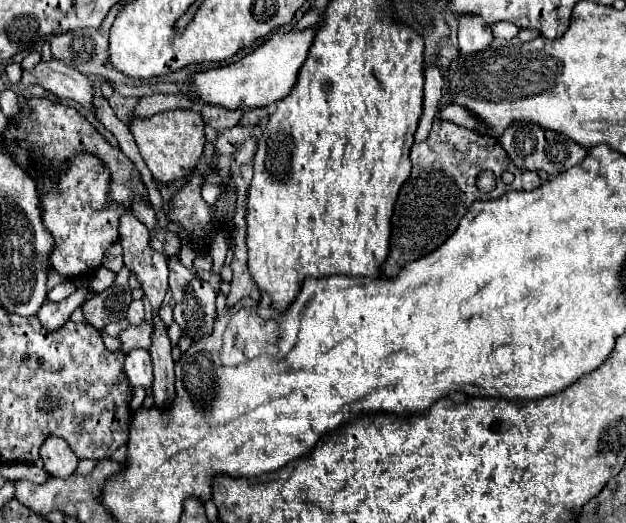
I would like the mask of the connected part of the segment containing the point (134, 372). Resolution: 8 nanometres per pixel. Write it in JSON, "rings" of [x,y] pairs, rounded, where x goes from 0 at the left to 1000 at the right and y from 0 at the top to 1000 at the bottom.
{"rings":[[[214,669],[214,673],[201,677],[198,719],[208,738],[236,742],[243,734],[246,719],[243,719],[243,692],[240,692],[236,669]]]}

